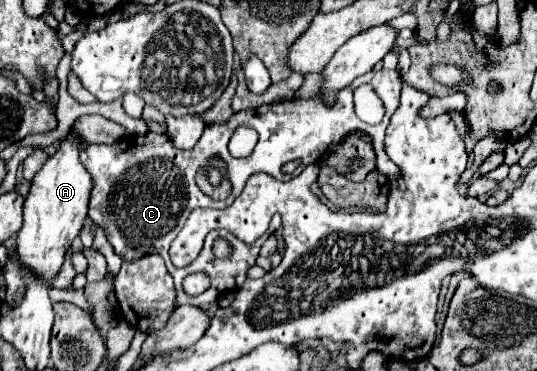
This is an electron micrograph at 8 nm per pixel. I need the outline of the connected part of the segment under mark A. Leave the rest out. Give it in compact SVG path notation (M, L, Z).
M70 132L32 178L30 194L24 202L24 224L16 242L16 254L20 262L44 278L44 282L58 274L66 250L82 230L82 222L88 214L90 188L90 174L80 164L80 136Z

